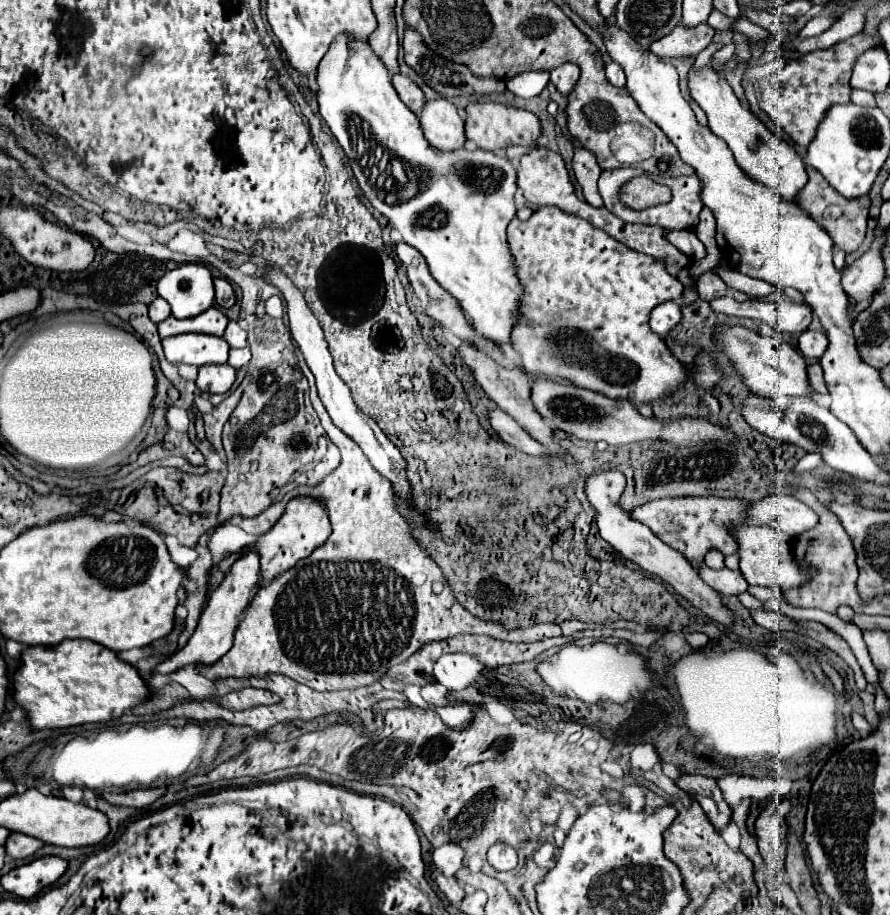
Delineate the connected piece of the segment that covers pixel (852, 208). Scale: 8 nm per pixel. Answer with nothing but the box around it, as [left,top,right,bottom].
[797,169,869,255]

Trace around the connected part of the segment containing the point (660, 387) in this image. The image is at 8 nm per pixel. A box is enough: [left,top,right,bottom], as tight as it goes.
[507,205,685,405]

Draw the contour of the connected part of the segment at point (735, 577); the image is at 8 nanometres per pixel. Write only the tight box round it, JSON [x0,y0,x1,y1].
[696,565,747,596]

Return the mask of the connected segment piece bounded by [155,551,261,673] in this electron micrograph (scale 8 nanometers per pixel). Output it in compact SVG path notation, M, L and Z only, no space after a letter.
M247 551L243 553L229 569L229 573L225 575L225 579L221 581L221 585L209 595L209 601L203 609L203 615L199 619L199 625L195 629L195 633L191 635L189 643L177 651L175 655L167 657L161 665L155 667L155 673L171 673L177 671L189 663L203 663L203 665L211 665L217 659L221 659L229 647L233 645L233 635L235 629L239 625L239 617L243 615L245 607L251 601L251 593L259 583L259 575L261 575L261 567L259 567L259 553L255 551Z

